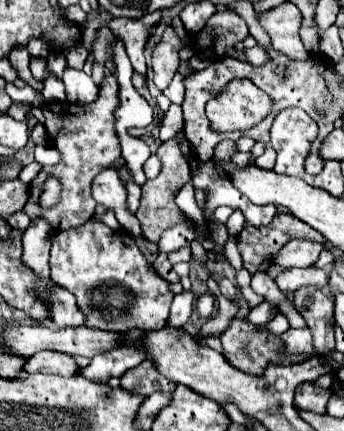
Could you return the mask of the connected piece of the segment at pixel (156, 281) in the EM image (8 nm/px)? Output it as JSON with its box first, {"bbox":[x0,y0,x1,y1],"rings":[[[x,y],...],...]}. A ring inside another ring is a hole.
{"bbox":[50,220,174,332],"rings":[[[88,220],[80,228],[58,232],[52,240],[52,250],[50,250],[50,276],[58,286],[70,290],[76,296],[78,308],[84,312],[86,326],[90,328],[126,332],[130,328],[160,330],[166,326],[174,294],[168,290],[166,280],[148,268],[148,262],[138,250],[136,242],[122,228],[112,230],[102,222]]]}

